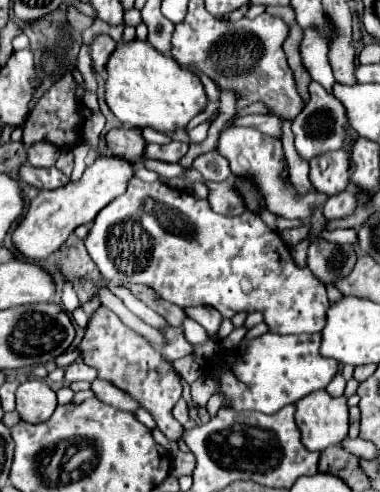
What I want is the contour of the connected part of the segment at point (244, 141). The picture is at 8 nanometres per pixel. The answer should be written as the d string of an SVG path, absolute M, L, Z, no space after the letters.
M243 126L223 128L221 136L219 136L217 152L229 160L233 174L255 178L255 182L259 184L259 188L261 188L261 192L267 200L267 208L273 214L279 214L279 216L285 216L285 218L307 220L311 216L311 210L321 206L327 200L327 196L319 194L319 192L311 192L307 196L297 196L291 184L281 182L279 172L283 170L283 158L285 158L283 148L281 148L281 140L273 138L273 136L267 136L267 134L259 132L257 128L243 128Z

